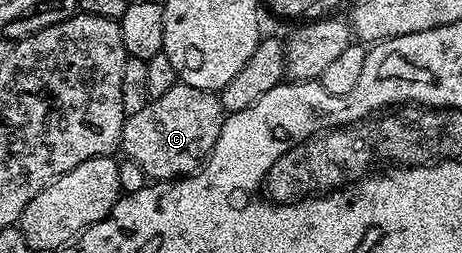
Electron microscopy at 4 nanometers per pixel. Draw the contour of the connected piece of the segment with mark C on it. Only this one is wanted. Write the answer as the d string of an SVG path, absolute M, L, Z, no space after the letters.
M175 83L164 95L153 98L136 115L127 117L122 128L121 152L140 163L147 178L173 181L198 172L216 147L224 120L219 94L208 89Z

